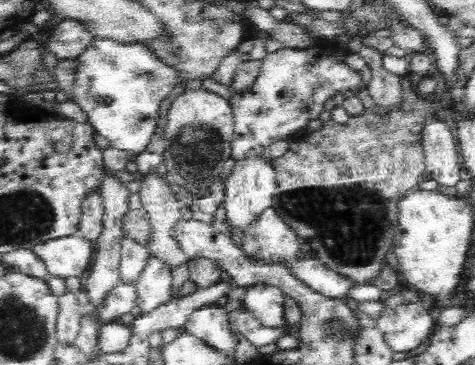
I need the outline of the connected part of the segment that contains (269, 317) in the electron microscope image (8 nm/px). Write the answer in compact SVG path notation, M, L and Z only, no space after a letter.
M256 283L246 287L243 305L266 327L281 327L284 321L284 291L272 284Z

